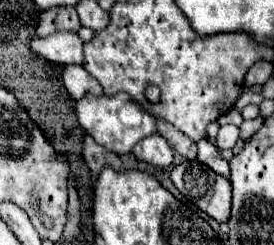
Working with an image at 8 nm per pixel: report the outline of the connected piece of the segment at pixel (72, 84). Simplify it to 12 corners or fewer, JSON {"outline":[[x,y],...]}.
{"outline":[[67,65],[63,83],[73,99],[103,95],[101,85],[83,65]]}

